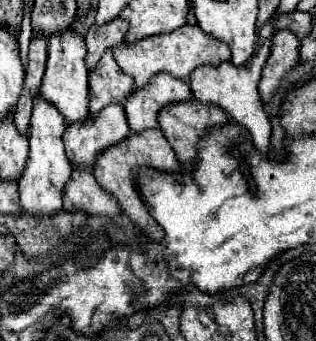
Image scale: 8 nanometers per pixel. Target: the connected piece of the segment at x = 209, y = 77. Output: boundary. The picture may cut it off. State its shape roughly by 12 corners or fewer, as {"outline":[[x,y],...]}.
{"outline":[[268,21],[244,65],[200,65],[190,75],[198,101],[222,107],[246,127],[260,153],[272,125],[258,93],[270,39]]}

